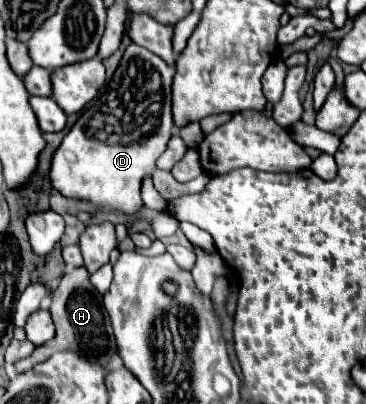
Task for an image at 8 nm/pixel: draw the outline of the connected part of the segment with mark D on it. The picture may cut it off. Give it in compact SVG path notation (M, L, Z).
M130 43L116 67L112 79L104 85L100 97L92 103L90 109L74 123L70 133L62 139L58 151L54 153L50 179L54 189L66 197L78 197L92 201L98 209L120 209L126 215L134 215L142 207L140 185L146 175L152 175L156 169L156 159L164 153L166 143L172 135L172 101L170 85L174 79L174 67L168 67L162 59L136 43Z

